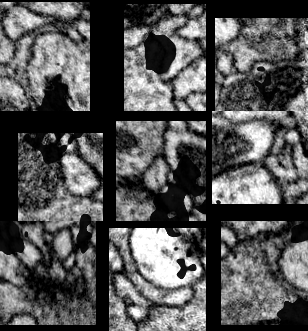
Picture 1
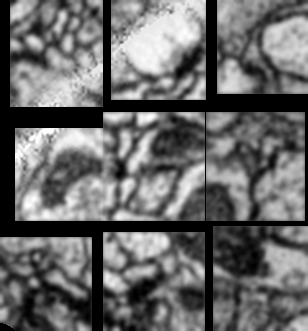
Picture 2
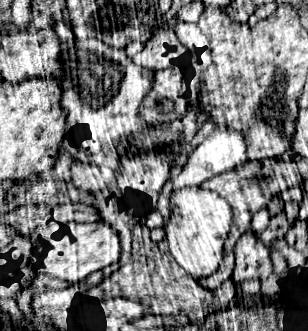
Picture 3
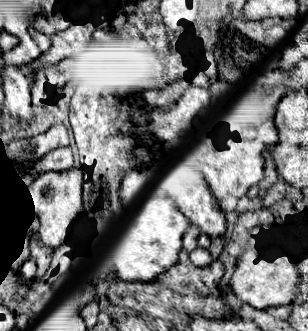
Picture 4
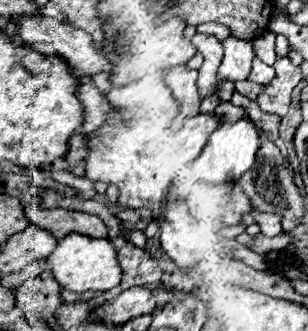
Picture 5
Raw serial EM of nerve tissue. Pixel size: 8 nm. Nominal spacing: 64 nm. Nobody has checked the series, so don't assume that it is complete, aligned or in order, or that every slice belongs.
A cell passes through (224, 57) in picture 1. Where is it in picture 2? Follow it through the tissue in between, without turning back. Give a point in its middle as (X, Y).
(168, 263)

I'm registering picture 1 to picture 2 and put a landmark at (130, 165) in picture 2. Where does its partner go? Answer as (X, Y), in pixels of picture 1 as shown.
(168, 138)

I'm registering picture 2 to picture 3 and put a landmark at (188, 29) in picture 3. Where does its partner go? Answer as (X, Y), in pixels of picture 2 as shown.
(107, 259)

